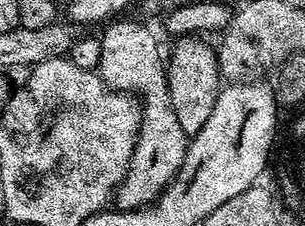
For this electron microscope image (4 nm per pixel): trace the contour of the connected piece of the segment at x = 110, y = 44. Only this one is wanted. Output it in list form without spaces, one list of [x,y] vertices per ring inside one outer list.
[[[128,16],[119,17],[119,22],[111,21],[111,26],[101,31],[100,64],[96,73],[110,89],[140,99],[142,123],[138,129],[138,139],[134,151],[130,153],[126,178],[116,191],[117,209],[137,210],[140,206],[151,205],[174,179],[186,155],[188,136],[184,128],[180,128],[180,120],[176,120],[176,112],[172,108],[172,96],[166,83],[164,54],[158,51],[157,36],[144,23],[124,17]]]

